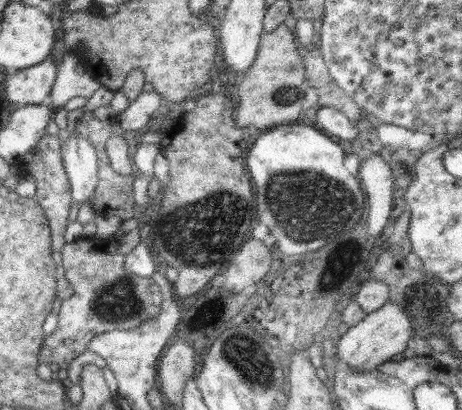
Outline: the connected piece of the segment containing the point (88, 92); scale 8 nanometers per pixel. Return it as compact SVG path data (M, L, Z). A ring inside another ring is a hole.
M66 53L62 62L58 64L55 83L47 103L54 111L67 104L71 98L82 101L90 98L93 92L102 86L86 70L84 73L76 73L73 69L74 64L70 53Z

